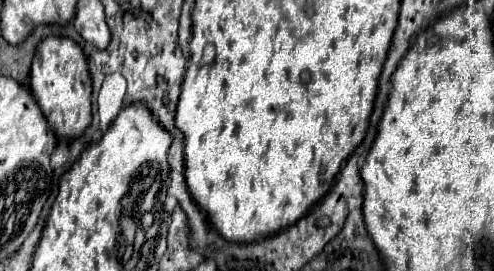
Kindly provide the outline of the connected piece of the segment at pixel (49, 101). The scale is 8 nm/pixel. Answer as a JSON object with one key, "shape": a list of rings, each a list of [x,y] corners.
{"shape":[[[47,36],[39,42],[31,66],[31,92],[61,138],[77,138],[91,124],[91,74],[87,58],[77,42],[63,36]]]}

